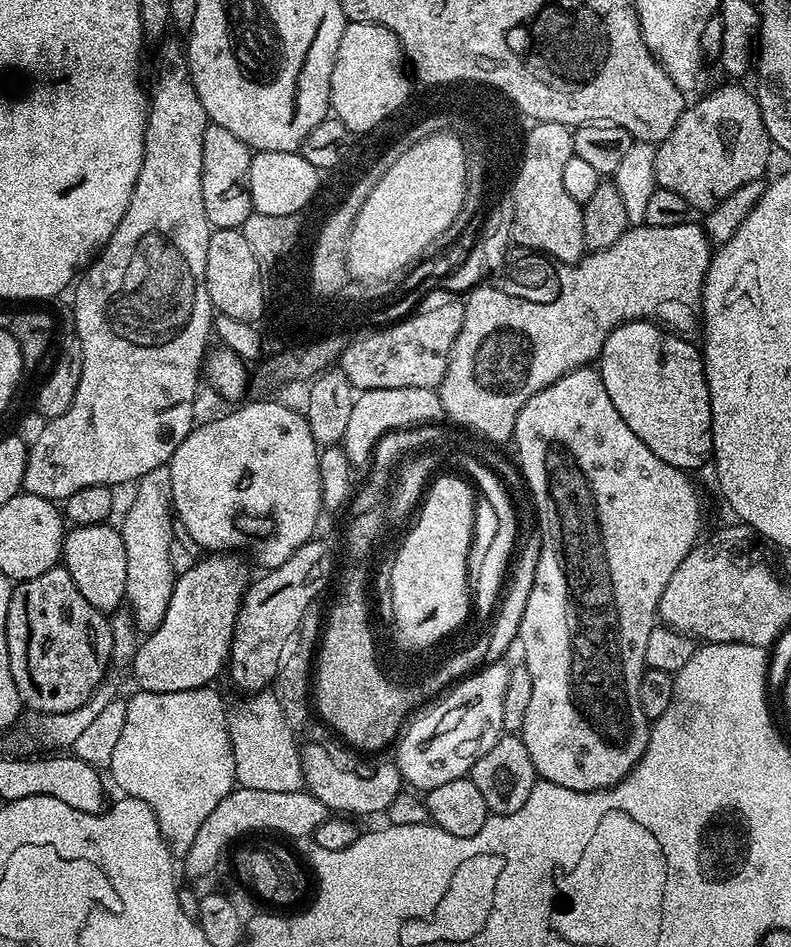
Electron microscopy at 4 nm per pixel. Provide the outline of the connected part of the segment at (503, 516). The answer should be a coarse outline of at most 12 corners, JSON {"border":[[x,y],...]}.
{"border":[[470,454],[457,468],[497,512],[497,535],[472,580],[472,608],[489,617],[514,558],[519,523],[498,475]]}

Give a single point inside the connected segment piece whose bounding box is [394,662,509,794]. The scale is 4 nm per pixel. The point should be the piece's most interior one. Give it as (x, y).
(442, 742)

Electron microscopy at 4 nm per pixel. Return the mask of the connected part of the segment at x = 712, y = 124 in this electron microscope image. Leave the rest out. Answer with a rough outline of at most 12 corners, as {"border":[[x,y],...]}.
{"border":[[751,91],[689,103],[655,145],[658,188],[707,214],[774,145]]}

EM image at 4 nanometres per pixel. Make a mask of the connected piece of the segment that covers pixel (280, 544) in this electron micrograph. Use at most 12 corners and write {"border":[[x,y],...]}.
{"border":[[252,398],[168,464],[174,516],[264,570],[317,535],[318,445]]}

